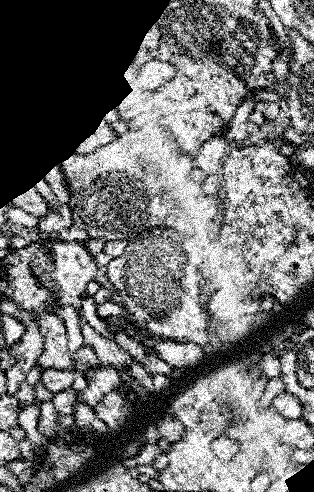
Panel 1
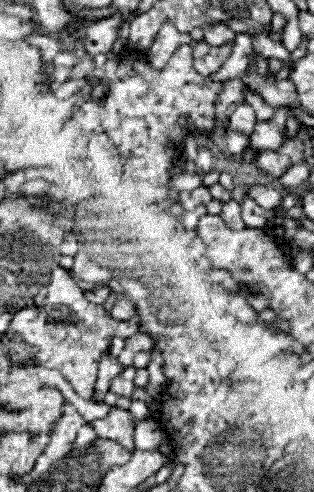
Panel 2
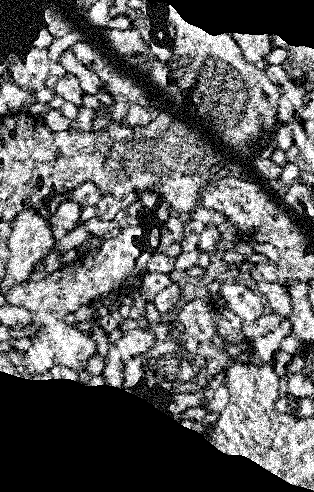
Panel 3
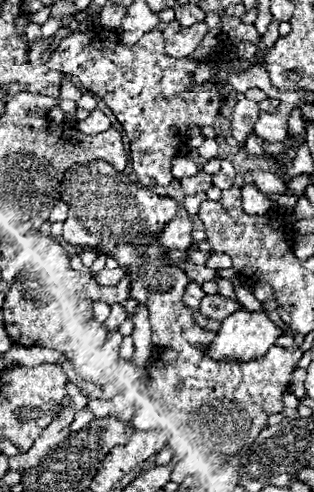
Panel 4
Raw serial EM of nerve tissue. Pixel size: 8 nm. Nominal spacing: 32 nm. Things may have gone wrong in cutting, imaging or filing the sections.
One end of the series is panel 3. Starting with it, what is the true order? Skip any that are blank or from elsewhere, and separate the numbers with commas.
3, 2, 4, 1

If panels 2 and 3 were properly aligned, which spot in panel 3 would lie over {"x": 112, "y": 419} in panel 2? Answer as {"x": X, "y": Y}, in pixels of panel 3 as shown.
{"x": 42, "y": 66}

